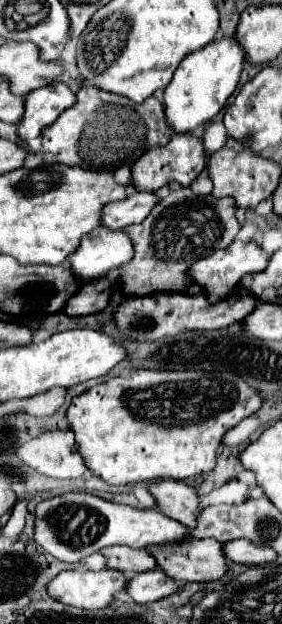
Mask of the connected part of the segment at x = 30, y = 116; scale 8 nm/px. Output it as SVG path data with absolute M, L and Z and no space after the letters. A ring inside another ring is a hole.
M50 83L42 89L34 89L26 97L26 111L18 123L18 133L24 141L32 141L46 127L50 127L60 113L76 103L76 95L64 83Z

